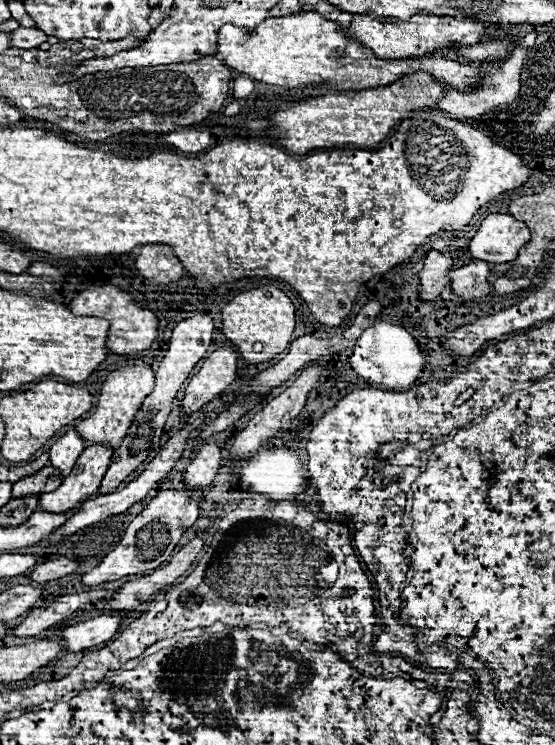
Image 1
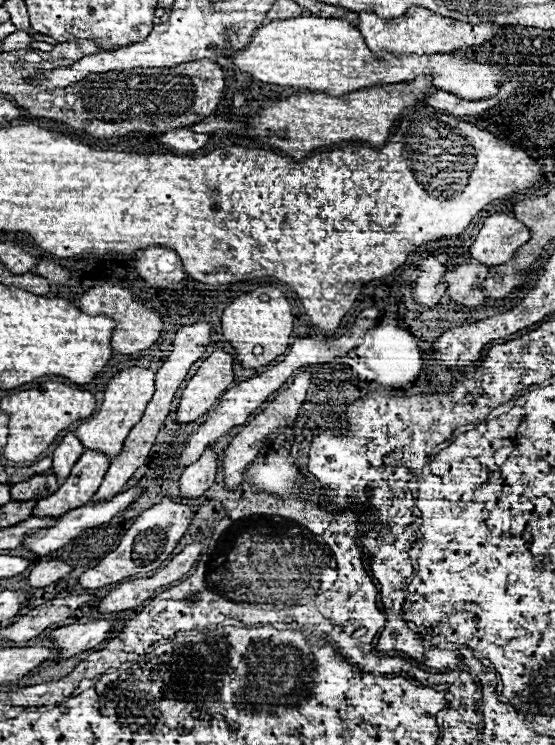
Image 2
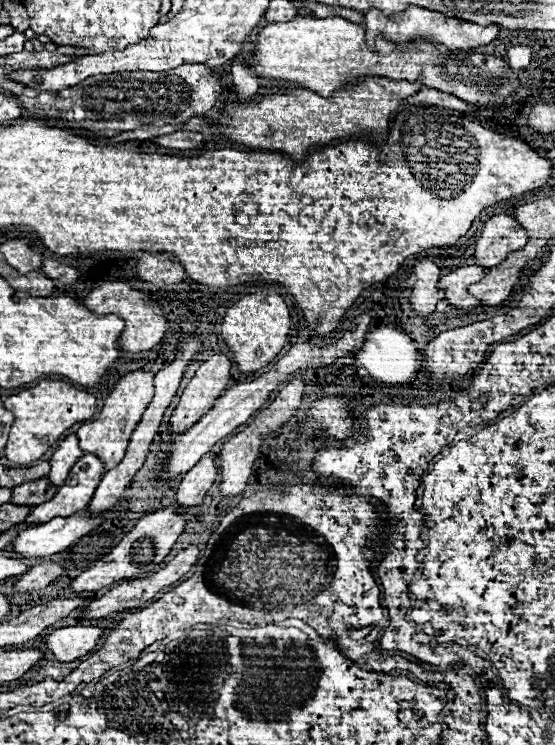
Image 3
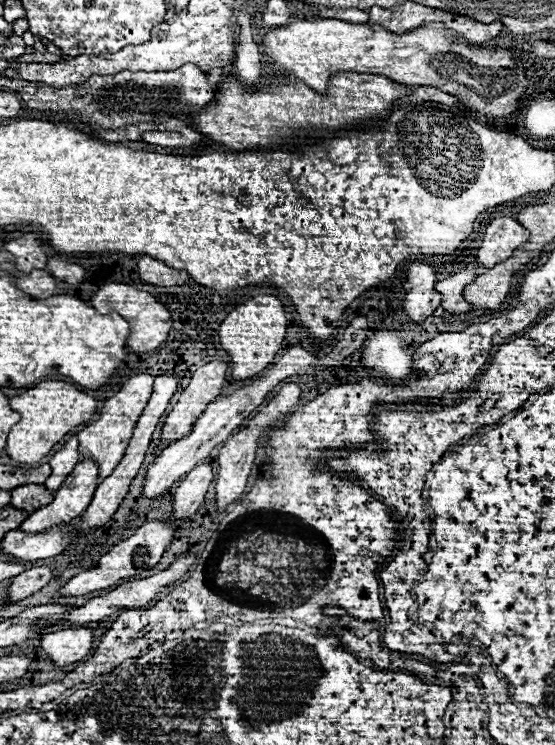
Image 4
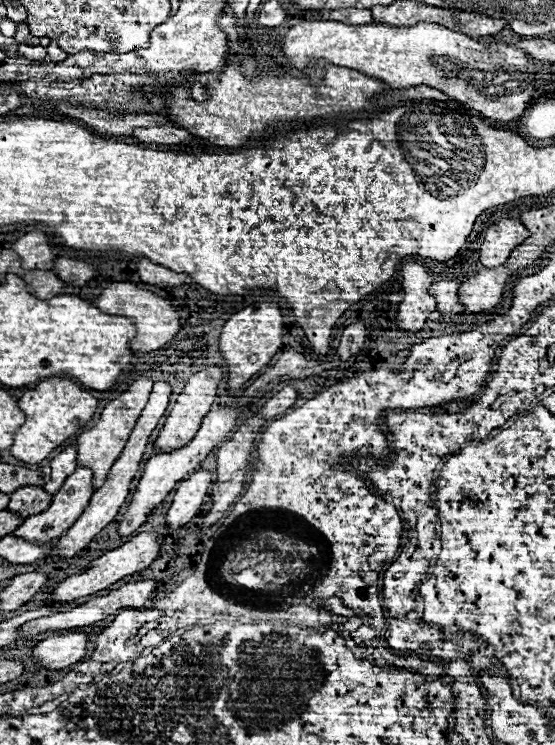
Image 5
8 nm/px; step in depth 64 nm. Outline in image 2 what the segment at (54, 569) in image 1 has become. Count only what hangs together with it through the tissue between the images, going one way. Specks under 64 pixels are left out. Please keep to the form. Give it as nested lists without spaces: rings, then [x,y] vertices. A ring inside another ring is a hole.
[[[42,560],[32,568],[26,582],[32,588],[44,588],[70,572],[72,572],[72,566],[68,566],[64,560]]]

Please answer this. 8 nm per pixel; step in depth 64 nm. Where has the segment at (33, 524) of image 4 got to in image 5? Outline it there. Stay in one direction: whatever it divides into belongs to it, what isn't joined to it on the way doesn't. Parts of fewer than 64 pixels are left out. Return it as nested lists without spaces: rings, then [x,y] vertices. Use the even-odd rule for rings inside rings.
[[[78,466],[64,482],[64,486],[54,494],[52,498],[52,504],[40,512],[40,514],[34,514],[34,516],[28,516],[24,520],[22,526],[18,526],[14,530],[16,536],[28,536],[28,540],[34,540],[34,542],[46,542],[46,540],[52,540],[54,536],[62,536],[62,532],[66,532],[66,528],[70,528],[70,524],[74,524],[74,520],[78,520],[78,516],[84,512],[86,504],[90,502],[90,496],[94,494],[94,488],[92,488],[92,470],[86,468],[86,466]]]

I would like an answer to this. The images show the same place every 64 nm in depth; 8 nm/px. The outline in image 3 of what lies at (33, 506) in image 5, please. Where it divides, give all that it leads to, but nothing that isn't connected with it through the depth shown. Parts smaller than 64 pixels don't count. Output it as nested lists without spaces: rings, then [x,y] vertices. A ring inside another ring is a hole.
[[[40,478],[40,480],[32,480],[32,482],[24,482],[16,488],[12,488],[12,500],[14,504],[40,504],[42,500],[50,500],[50,496],[54,496],[58,488],[48,480],[48,478]]]

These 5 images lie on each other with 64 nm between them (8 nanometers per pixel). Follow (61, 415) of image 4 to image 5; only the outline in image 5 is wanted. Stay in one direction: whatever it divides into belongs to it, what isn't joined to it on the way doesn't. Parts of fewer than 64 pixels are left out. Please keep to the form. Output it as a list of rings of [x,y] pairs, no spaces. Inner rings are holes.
[[[55,376],[41,381],[18,398],[18,408],[26,414],[26,422],[14,432],[14,442],[10,446],[12,456],[26,464],[42,462],[56,446],[76,434],[76,430],[94,416],[96,406],[98,400],[69,379]]]

